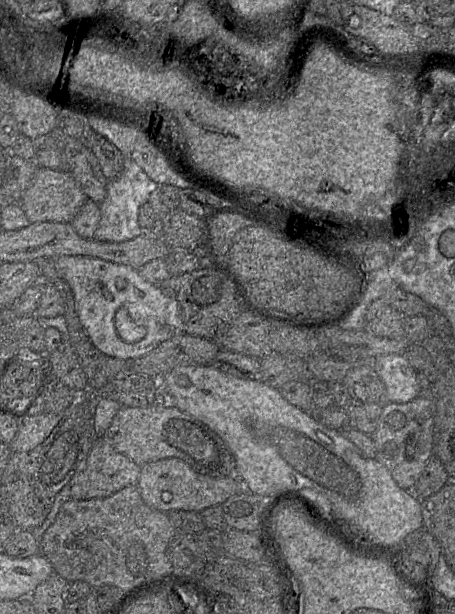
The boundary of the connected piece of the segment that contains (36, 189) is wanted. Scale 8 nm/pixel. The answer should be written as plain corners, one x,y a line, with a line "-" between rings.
39,167
30,185
22,194
19,204
30,223
71,223
86,200
85,193
68,171

